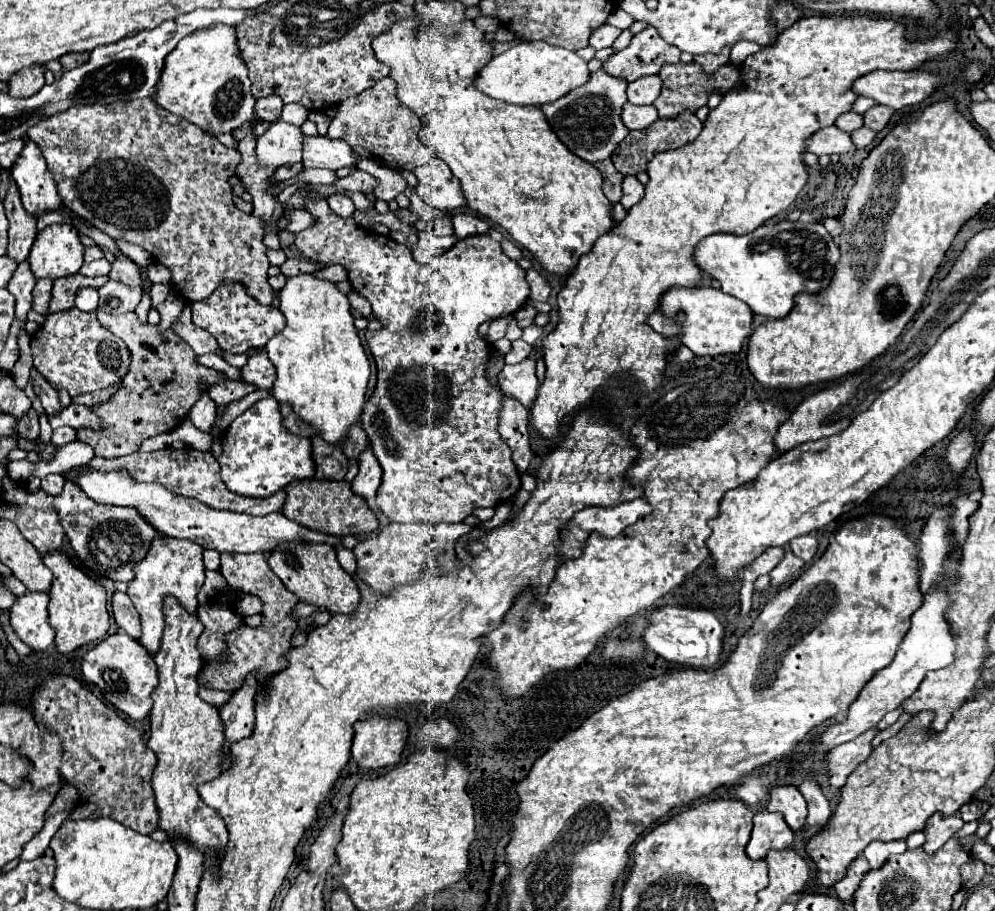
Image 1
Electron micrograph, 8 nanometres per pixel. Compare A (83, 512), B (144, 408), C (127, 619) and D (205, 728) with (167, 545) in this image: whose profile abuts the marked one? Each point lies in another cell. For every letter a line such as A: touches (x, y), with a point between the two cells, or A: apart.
A: touches (144, 557)
B: apart
C: touches (137, 613)
D: touches (164, 619)

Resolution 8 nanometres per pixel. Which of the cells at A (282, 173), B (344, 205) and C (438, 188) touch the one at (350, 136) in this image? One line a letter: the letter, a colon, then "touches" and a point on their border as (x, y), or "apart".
A: apart
B: apart
C: touches (424, 163)

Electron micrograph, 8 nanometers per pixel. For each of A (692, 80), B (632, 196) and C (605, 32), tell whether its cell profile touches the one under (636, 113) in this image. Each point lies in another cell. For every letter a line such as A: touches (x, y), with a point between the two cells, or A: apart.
A: touches (656, 109)
B: apart
C: apart

